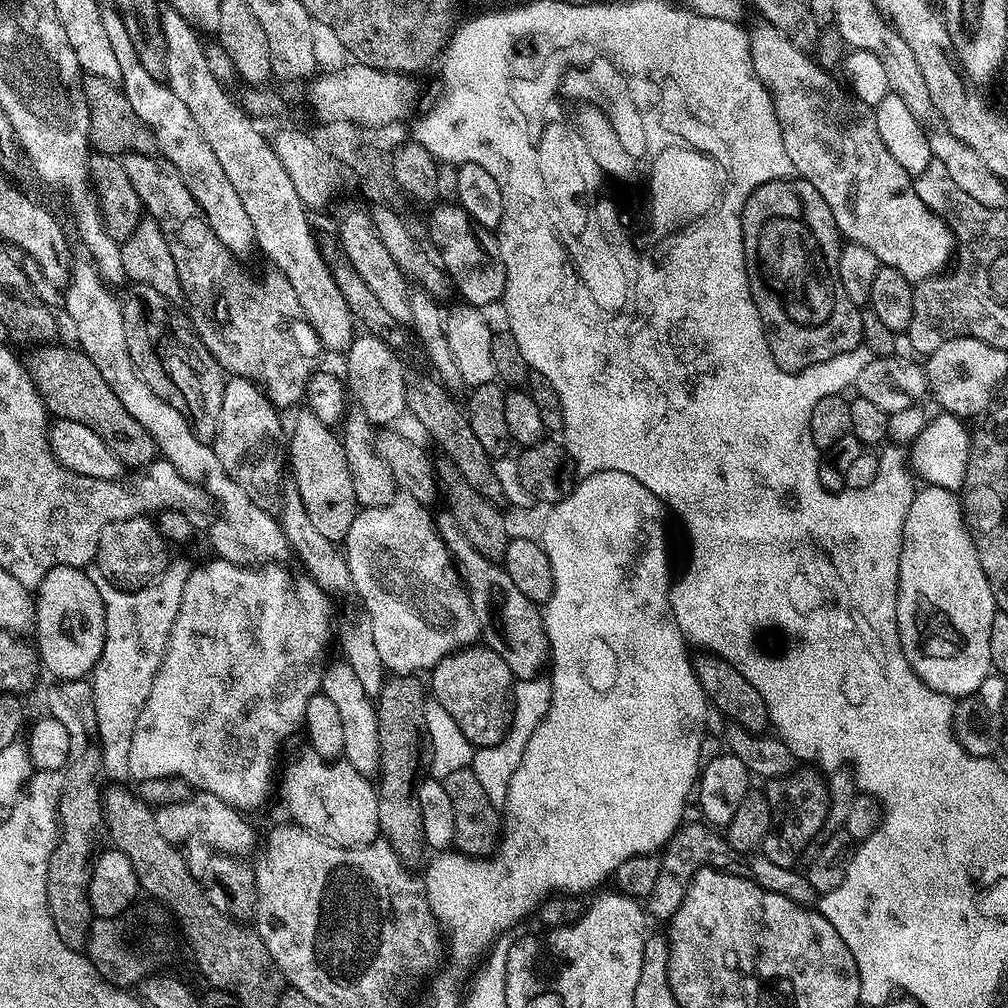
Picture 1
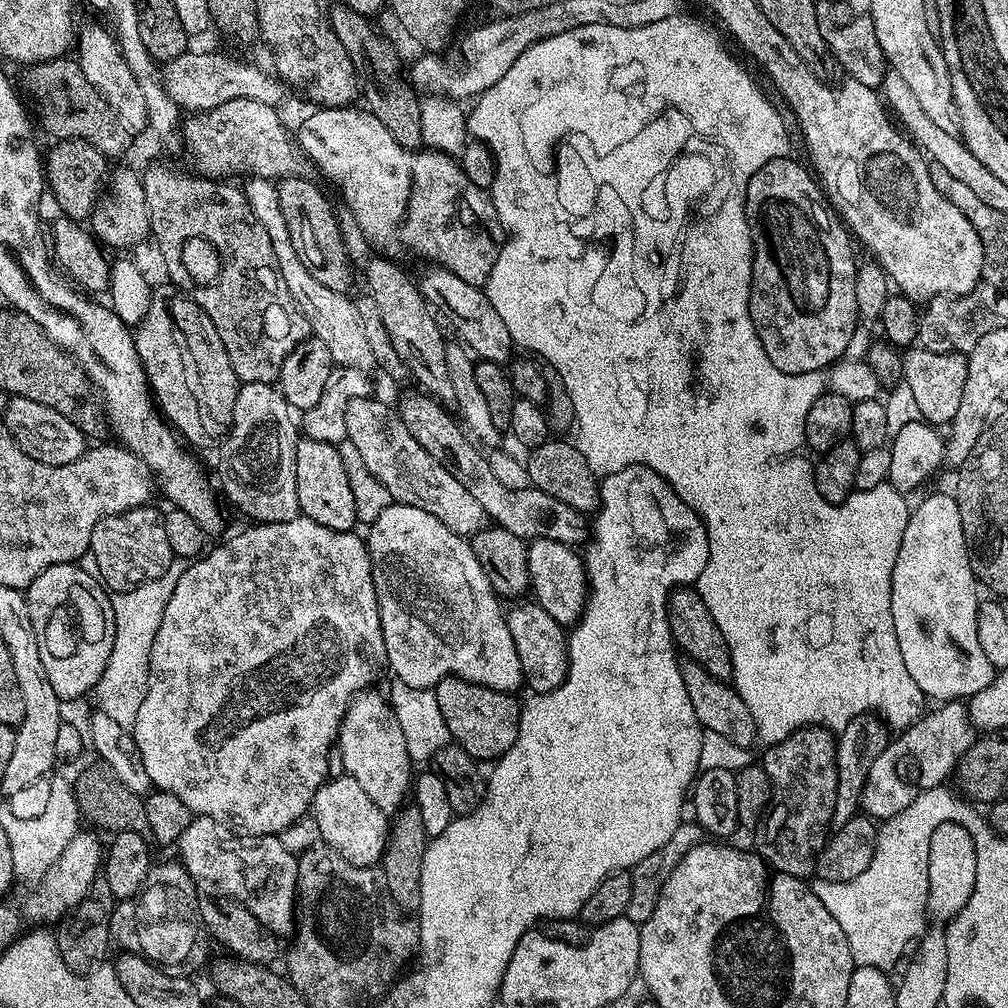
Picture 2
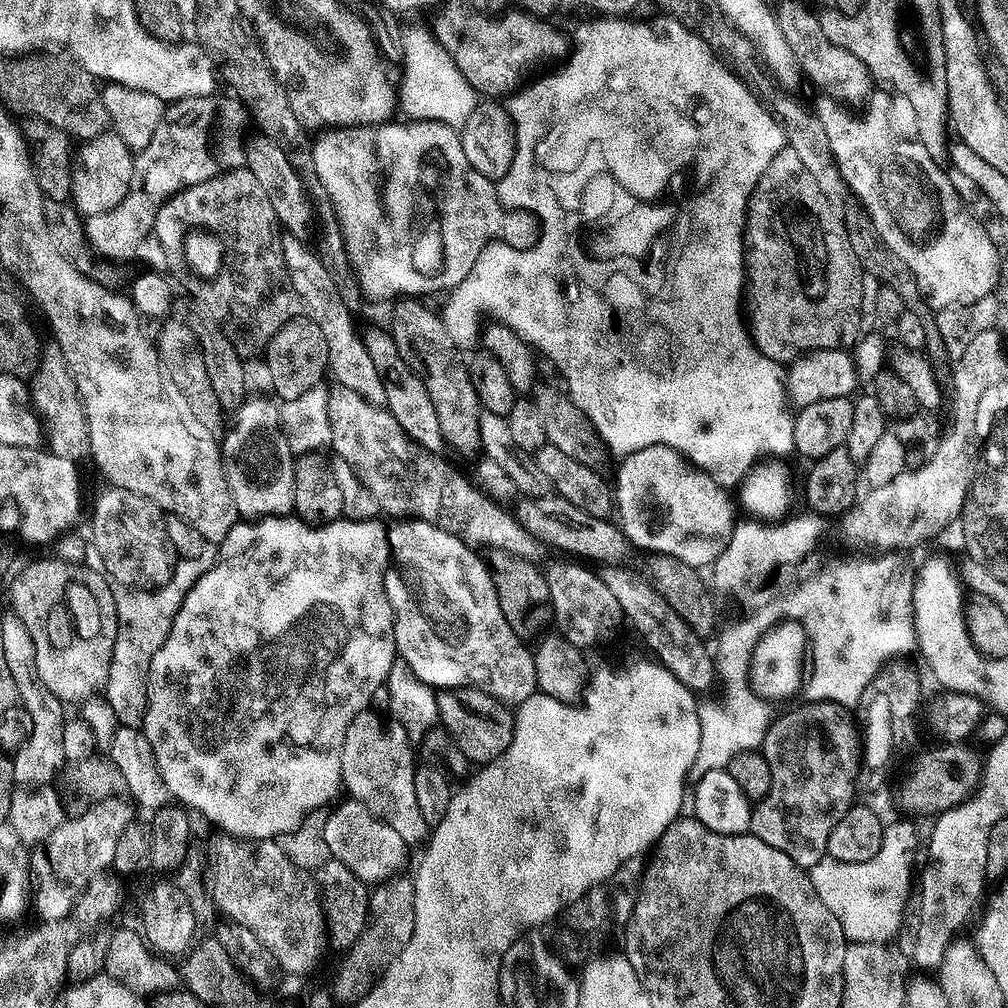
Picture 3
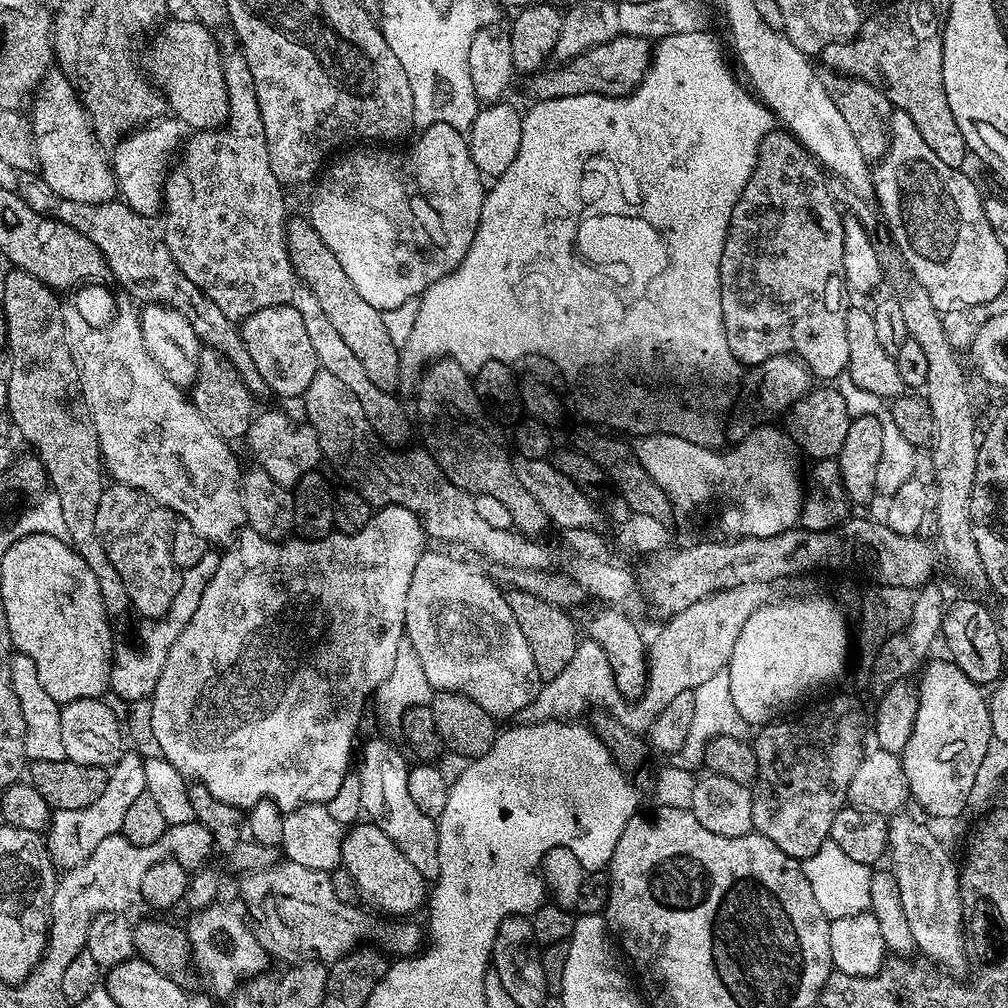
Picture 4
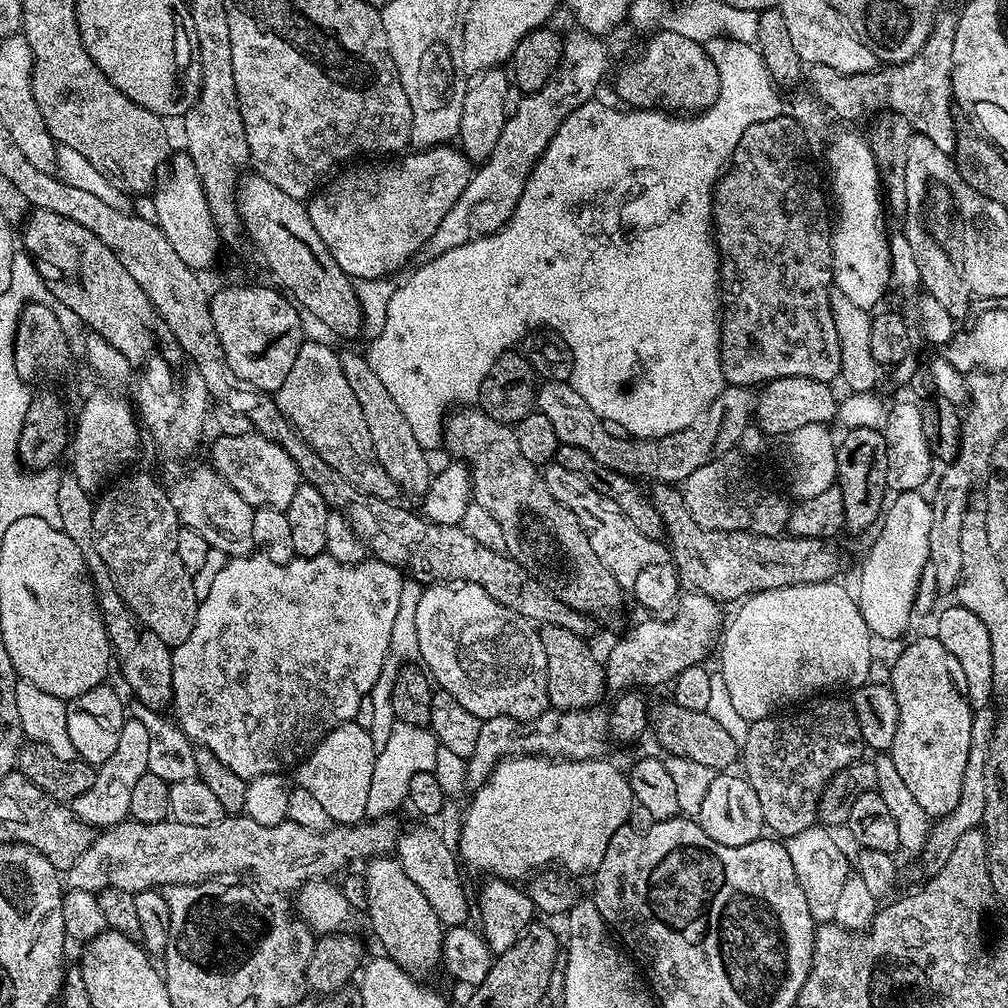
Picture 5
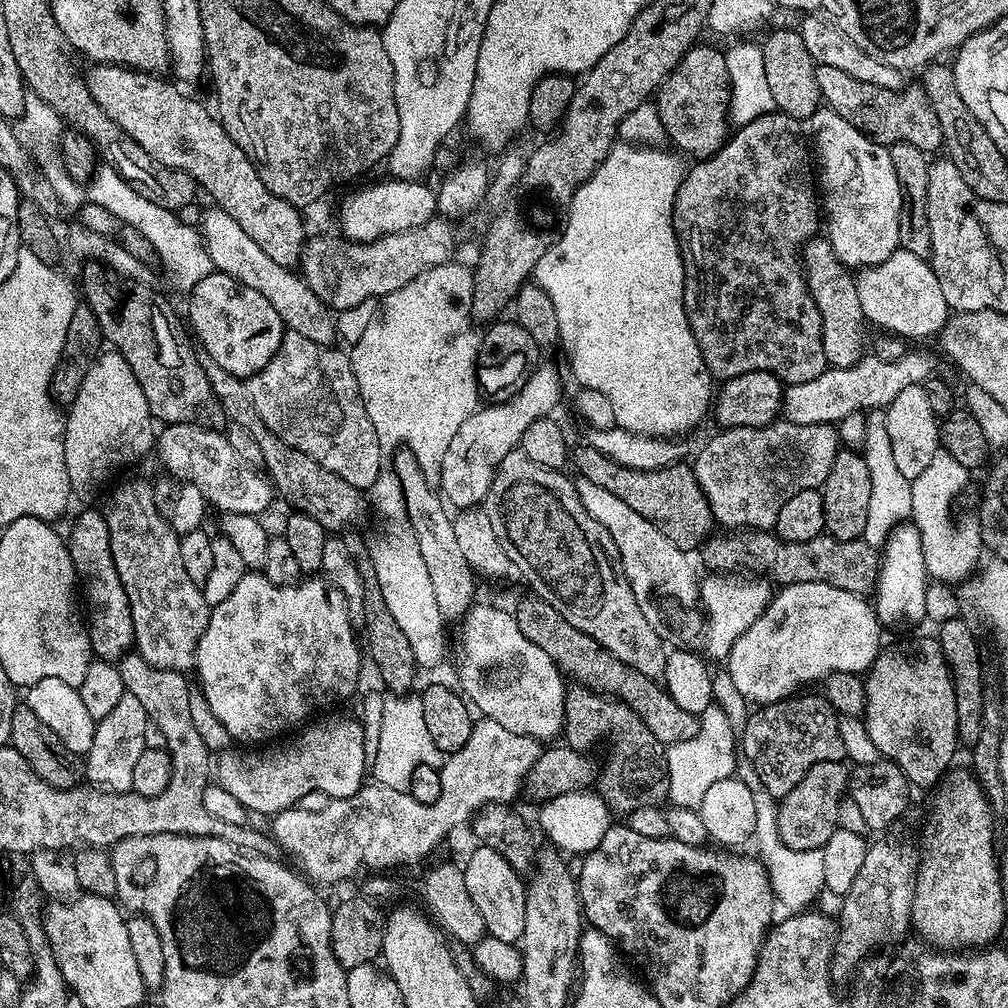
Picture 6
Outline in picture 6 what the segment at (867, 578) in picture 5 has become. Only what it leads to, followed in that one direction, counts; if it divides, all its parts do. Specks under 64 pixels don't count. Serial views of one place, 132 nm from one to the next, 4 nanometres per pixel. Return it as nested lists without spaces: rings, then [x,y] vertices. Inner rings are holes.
[[[910,522],[900,524],[891,534],[882,549],[880,573],[876,579],[873,607],[881,625],[900,626],[924,622],[926,618],[926,592],[930,577],[925,570],[925,558],[922,555],[922,540],[916,526]]]

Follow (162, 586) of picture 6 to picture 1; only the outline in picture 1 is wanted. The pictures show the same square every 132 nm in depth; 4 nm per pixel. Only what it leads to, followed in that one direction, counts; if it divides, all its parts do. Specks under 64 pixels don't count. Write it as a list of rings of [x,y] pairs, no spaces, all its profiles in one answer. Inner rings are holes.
[[[135,516],[125,520],[115,520],[102,530],[98,538],[95,567],[100,567],[104,576],[109,576],[109,581],[120,586],[143,586],[152,583],[156,577],[162,575],[168,567],[170,559],[169,545],[162,538],[156,528],[155,519],[148,516]]]

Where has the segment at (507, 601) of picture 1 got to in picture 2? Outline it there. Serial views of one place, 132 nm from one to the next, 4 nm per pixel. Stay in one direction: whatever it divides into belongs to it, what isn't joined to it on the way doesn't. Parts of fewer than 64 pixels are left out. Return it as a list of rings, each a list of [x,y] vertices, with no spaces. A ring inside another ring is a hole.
[[[516,602],[511,609],[506,612],[506,619],[510,628],[510,638],[514,638],[514,650],[518,652],[518,662],[522,662],[522,674],[524,675],[524,684],[532,687],[533,693],[553,692],[558,686],[562,686],[562,682],[568,673],[568,638],[566,635],[565,625],[554,622],[554,618],[550,618],[550,614],[546,614],[546,610],[542,610],[542,606],[535,602],[529,604],[520,604],[524,602]]]

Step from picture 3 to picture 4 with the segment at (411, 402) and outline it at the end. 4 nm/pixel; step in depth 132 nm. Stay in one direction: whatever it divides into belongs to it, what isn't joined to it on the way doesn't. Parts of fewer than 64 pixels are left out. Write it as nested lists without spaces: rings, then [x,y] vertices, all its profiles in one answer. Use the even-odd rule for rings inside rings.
[[[311,220],[287,221],[284,230],[285,242],[288,244],[288,258],[292,263],[292,269],[302,281],[303,287],[312,291],[314,298],[318,298],[318,306],[326,313],[326,319],[338,330],[342,342],[362,362],[362,370],[370,377],[370,382],[382,390],[392,392],[395,384],[400,380],[402,373],[402,358],[398,353],[398,345],[390,340],[389,331],[383,322],[383,312],[378,311],[346,278],[346,270],[338,263],[338,258],[330,254],[330,246],[318,238],[318,230],[314,230]]]

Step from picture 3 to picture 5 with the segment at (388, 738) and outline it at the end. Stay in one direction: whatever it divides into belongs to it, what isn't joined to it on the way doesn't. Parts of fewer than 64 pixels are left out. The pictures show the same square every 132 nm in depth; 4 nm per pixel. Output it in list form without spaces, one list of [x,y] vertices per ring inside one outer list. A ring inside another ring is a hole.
[[[412,828],[399,837],[394,852],[402,870],[406,870],[414,886],[422,890],[426,902],[430,902],[445,929],[461,927],[467,921],[464,919],[468,916],[468,896],[464,893],[464,880],[460,877],[462,868],[453,845],[451,848],[432,828]]]

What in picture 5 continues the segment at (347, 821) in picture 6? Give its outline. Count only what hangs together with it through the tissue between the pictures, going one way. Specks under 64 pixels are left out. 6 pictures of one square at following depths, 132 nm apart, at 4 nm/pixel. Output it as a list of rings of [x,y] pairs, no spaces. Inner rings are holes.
[[[549,708],[537,720],[533,721],[534,738],[530,734],[514,737],[518,722],[505,716],[481,721],[474,754],[466,765],[467,785],[472,788],[480,787],[488,780],[488,776],[501,760],[515,754],[532,751],[535,755],[567,760],[590,760],[601,757],[606,748],[605,742],[608,742],[610,734],[608,715],[604,710],[601,710],[595,708],[560,712]],[[243,814],[225,815],[224,819],[214,826],[182,826],[182,822],[171,818],[157,824],[140,824],[129,818],[101,831],[93,839],[86,854],[82,854],[82,858],[78,858],[78,862],[74,862],[74,866],[67,869],[66,884],[69,889],[77,892],[98,894],[104,888],[117,888],[135,894],[145,892],[147,888],[200,884],[204,880],[235,877],[232,876],[235,872],[253,872],[261,885],[281,894],[288,894],[299,891],[301,885],[310,880],[332,877],[331,875],[344,867],[349,860],[366,862],[391,853],[400,837],[400,829],[398,830],[398,824],[394,819],[396,818],[391,815],[373,817],[358,824],[335,825],[321,832],[309,830],[304,825],[289,820],[274,826],[262,826],[262,822],[254,822]]]

